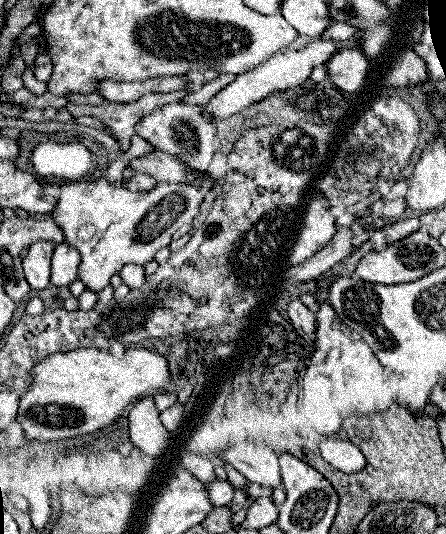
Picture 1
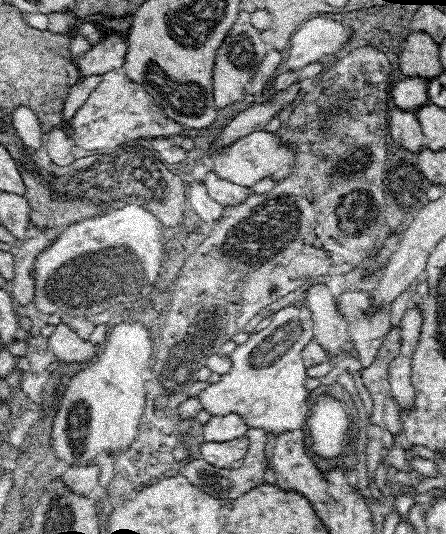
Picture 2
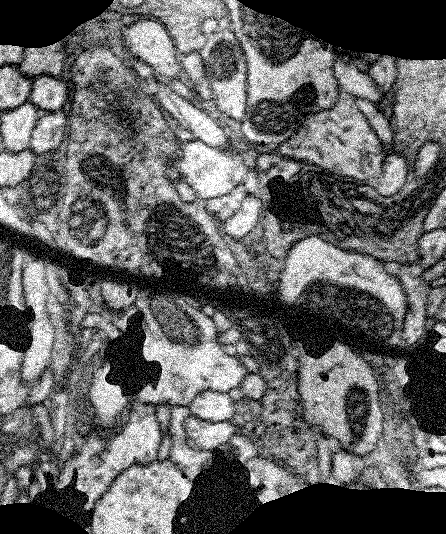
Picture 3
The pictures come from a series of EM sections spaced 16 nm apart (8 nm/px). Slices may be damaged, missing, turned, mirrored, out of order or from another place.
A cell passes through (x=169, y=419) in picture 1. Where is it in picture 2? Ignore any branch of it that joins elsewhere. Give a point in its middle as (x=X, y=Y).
(x=84, y=326)

